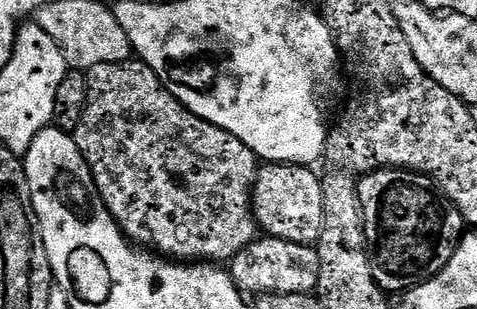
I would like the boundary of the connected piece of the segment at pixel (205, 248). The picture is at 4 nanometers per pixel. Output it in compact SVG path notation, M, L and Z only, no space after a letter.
M137 58L125 60L123 64L92 66L85 73L85 76L86 109L82 112L82 121L79 122L78 129L73 129L72 135L88 162L90 173L94 175L98 192L102 195L102 201L106 203L111 214L114 215L114 220L122 227L123 232L131 241L137 242L174 262L229 262L236 254L240 254L240 250L244 250L254 240L259 239L260 229L258 221L254 219L252 197L254 184L258 181L260 161L251 148L244 146L244 142L240 142L240 138L228 134L228 130L224 130L220 126L212 126L212 122L189 112L166 89L165 84L162 83L162 78Z

